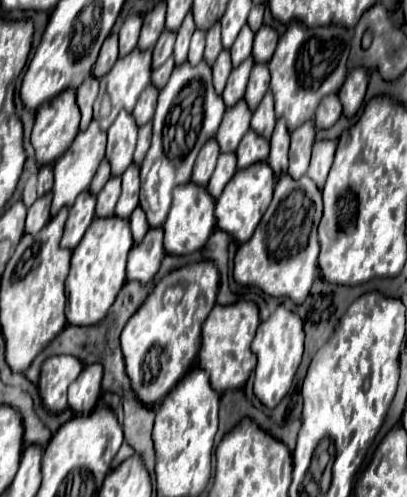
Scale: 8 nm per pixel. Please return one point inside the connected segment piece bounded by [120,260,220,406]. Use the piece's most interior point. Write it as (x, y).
(161, 341)

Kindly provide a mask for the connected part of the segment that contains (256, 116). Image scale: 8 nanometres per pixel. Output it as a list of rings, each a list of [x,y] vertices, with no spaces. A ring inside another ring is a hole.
[[[268,92],[260,106],[256,108],[256,112],[252,114],[252,130],[264,138],[270,140],[272,130],[276,124],[276,116],[274,116],[274,100],[272,100],[272,92]]]

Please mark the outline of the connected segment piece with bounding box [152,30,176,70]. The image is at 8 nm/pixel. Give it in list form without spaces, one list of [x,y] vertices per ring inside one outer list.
[[[168,30],[162,32],[160,40],[158,40],[156,46],[154,46],[154,56],[152,56],[152,68],[154,68],[154,70],[156,70],[158,66],[162,66],[162,64],[172,56],[174,40],[176,40],[176,34],[174,34],[174,32],[168,32]]]

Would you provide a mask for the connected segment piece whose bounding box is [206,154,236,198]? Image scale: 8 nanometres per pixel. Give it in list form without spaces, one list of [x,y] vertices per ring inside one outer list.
[[[220,154],[218,158],[218,166],[210,178],[210,184],[208,184],[208,192],[218,198],[224,190],[224,186],[230,182],[230,178],[236,174],[236,154]]]

